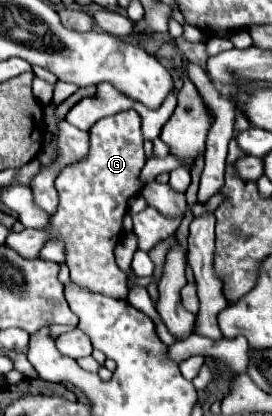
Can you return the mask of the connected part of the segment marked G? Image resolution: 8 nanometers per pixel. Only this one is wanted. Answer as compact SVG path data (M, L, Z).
M122 110L114 116L100 118L90 130L90 150L88 154L62 168L58 178L56 178L56 190L60 196L60 204L56 212L50 218L50 228L56 230L64 244L66 244L66 264L70 268L70 278L74 284L84 286L86 290L92 290L94 294L104 294L110 298L126 300L128 288L126 288L126 274L118 268L114 260L114 246L120 240L122 232L122 218L128 212L128 198L138 194L142 190L140 186L140 170L146 164L146 154L144 154L144 136L140 130L140 114L136 110Z

